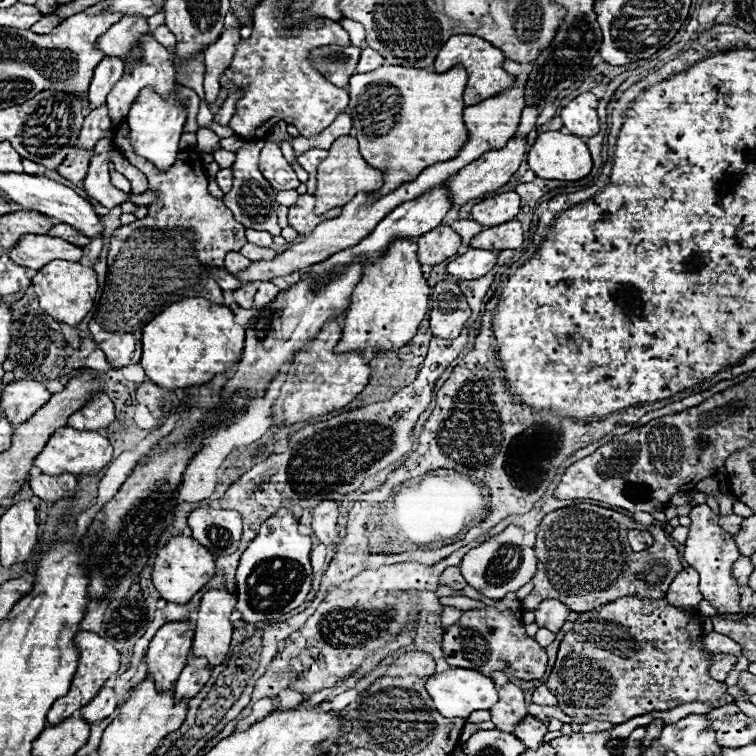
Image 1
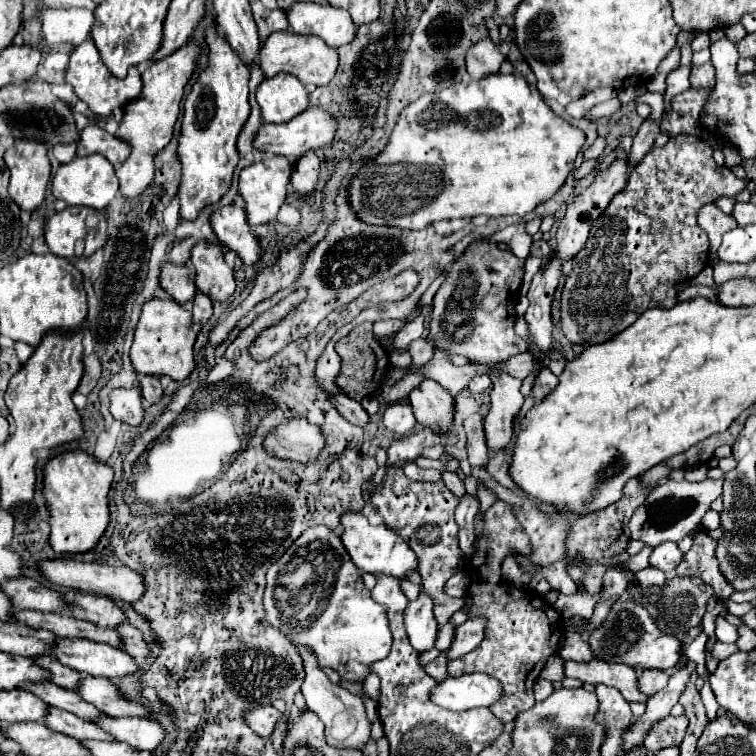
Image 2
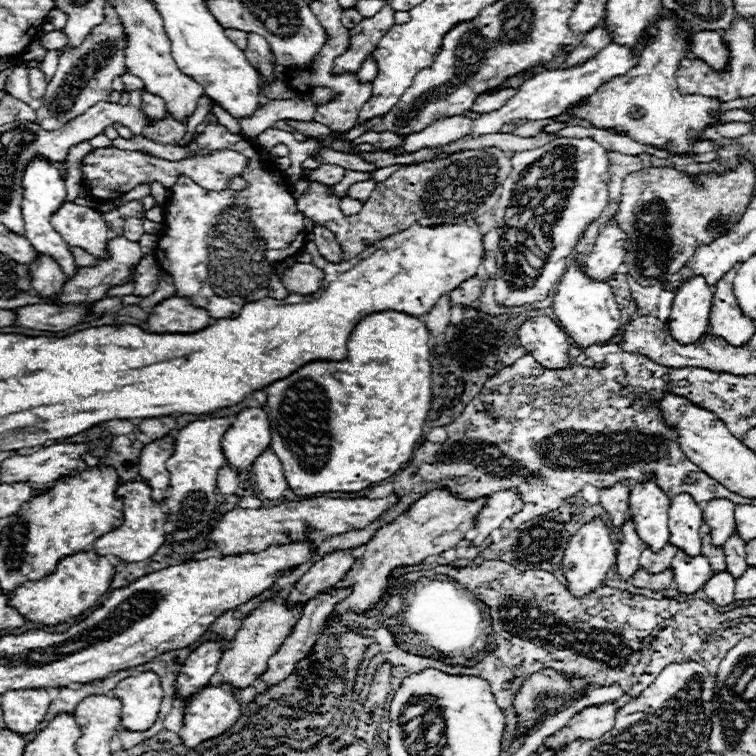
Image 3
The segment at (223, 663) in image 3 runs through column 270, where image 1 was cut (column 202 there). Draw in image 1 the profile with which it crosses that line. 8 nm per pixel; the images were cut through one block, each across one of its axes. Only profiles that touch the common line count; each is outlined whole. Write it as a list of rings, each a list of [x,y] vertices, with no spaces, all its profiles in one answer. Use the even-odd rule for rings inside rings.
[[[210,588],[200,600],[192,656],[208,658],[208,666],[222,664],[228,654],[234,632],[230,624],[234,606],[236,598],[226,588]]]

